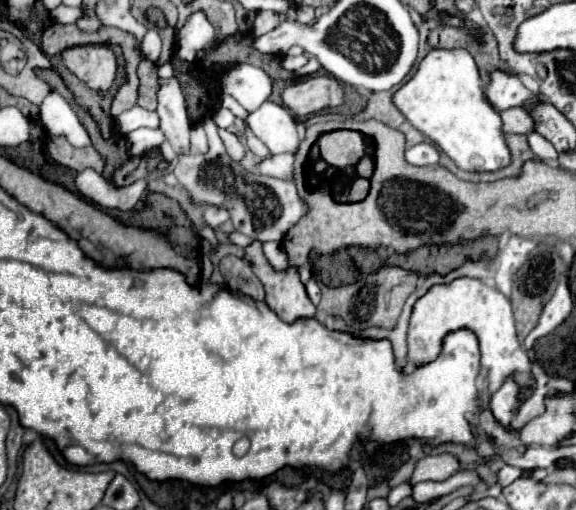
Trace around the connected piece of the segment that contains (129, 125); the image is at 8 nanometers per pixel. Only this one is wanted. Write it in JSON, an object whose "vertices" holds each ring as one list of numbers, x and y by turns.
{"vertices":[[135,106,133,110,129,112,123,112,119,118,117,118,117,128,119,132,133,132,141,126,149,126,149,128,157,128,159,126,159,120,157,120,157,114,155,112,147,112,139,106]]}

